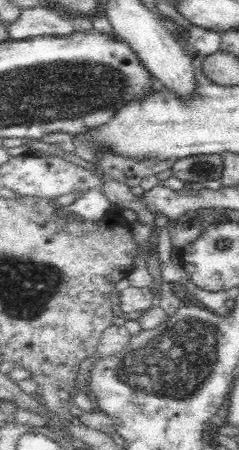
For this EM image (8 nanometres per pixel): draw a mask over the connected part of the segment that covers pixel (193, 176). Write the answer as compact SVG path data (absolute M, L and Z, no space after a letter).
M198 154L179 158L170 169L173 177L183 182L205 182L205 179L219 179L223 172L223 161L219 154Z

